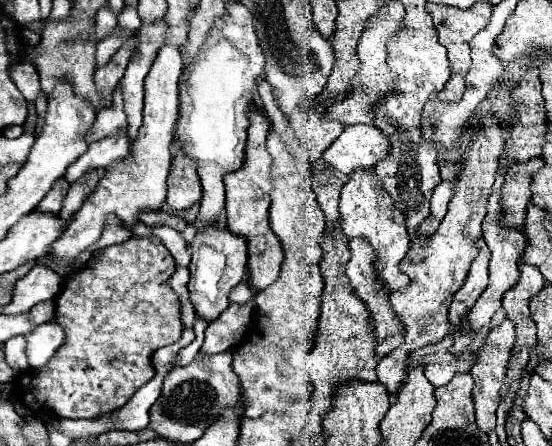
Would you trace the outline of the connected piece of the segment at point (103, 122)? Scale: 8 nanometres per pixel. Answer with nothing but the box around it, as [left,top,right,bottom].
[88,88,126,142]

